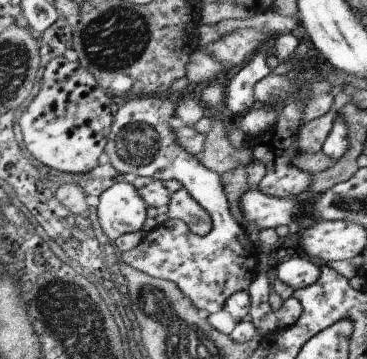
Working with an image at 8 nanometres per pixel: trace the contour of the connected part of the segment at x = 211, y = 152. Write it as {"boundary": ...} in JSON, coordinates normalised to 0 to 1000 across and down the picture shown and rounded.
{"boundary":[[[575,331],[578,362],[559,379],[542,448],[567,474],[597,487],[638,474],[654,460],[670,465],[687,451],[689,435],[681,407],[668,401],[659,418],[632,409],[616,379],[613,348],[619,343]]]}

